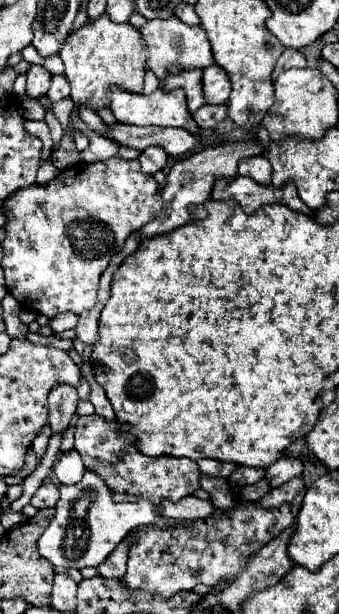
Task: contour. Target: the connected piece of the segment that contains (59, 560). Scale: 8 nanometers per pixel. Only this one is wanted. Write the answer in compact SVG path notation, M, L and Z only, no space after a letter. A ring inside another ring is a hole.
M85 472L83 480L75 486L59 486L61 490L61 498L55 506L55 516L49 522L49 526L45 528L45 532L41 534L37 546L39 546L39 554L49 560L55 568L75 568L75 570L83 570L87 566L99 566L113 550L115 546L137 526L145 526L151 524L159 514L155 512L153 504L145 502L135 502L135 504L117 504L111 498L111 490L105 486L105 482L95 474L95 472ZM83 486L91 486L87 488L89 492L89 510L87 516L79 522L73 522L73 504L83 498Z

